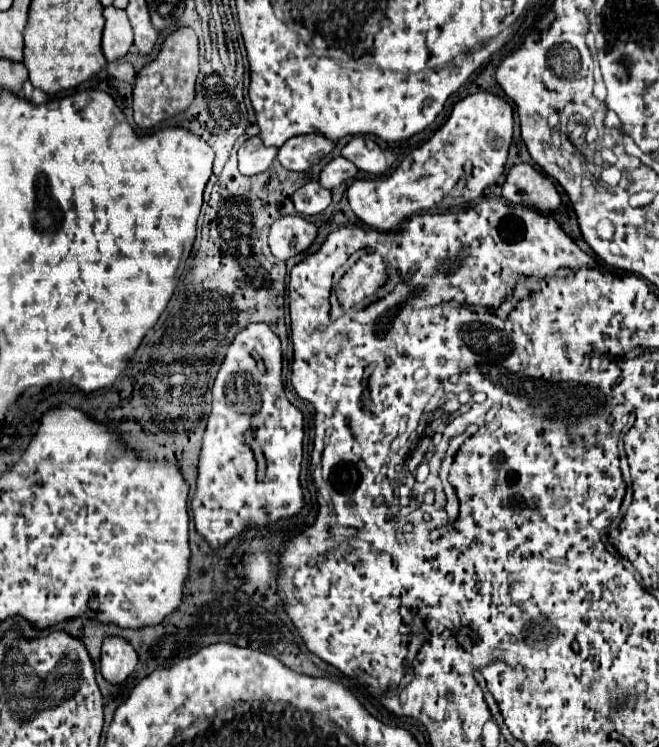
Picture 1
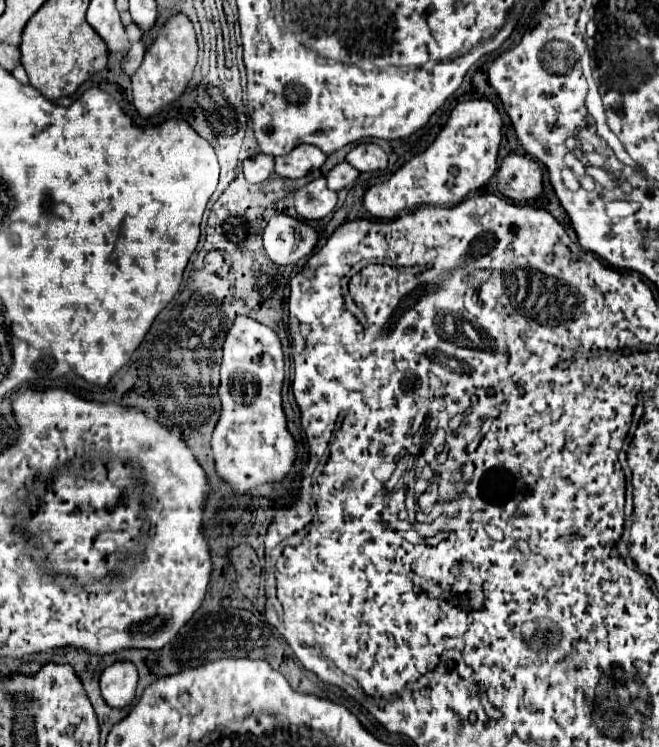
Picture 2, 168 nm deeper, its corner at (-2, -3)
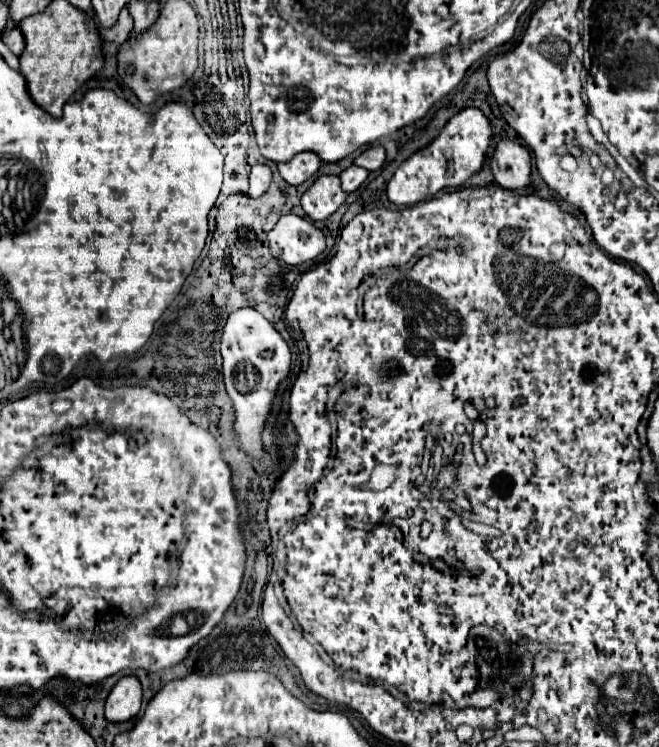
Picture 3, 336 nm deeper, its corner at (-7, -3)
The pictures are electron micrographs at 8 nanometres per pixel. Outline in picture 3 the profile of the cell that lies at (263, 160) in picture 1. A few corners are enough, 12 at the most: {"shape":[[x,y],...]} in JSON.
{"shape":[[263,164],[249,174],[249,198],[259,198],[271,184],[271,170]]}

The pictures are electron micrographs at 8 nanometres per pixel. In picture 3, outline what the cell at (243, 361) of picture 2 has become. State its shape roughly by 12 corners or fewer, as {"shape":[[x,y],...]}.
{"shape":[[255,308],[221,336],[239,448],[265,454],[261,432],[289,346]]}

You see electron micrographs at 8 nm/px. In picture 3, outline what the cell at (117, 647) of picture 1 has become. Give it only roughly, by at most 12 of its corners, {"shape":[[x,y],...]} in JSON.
{"shape":[[123,676],[105,702],[107,722],[141,710],[141,684]]}

